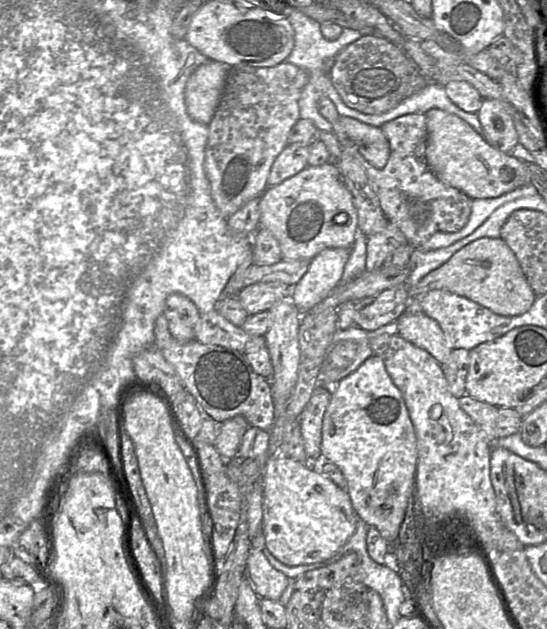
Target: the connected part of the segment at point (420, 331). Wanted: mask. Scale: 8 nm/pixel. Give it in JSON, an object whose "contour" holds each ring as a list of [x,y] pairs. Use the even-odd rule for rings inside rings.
{"contour":[[[424,313],[402,314],[393,324],[393,331],[418,348],[426,350],[439,364],[444,364],[451,348],[438,323]]]}

